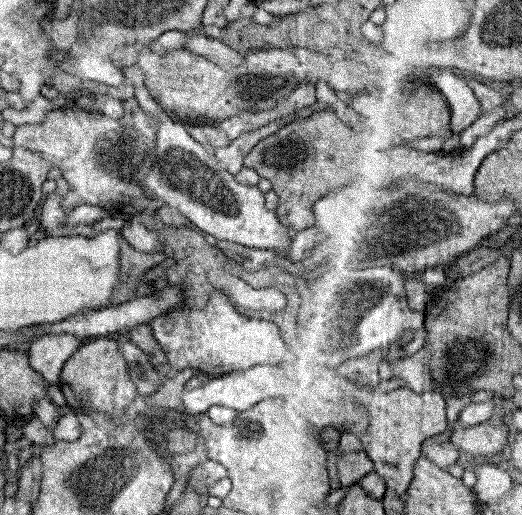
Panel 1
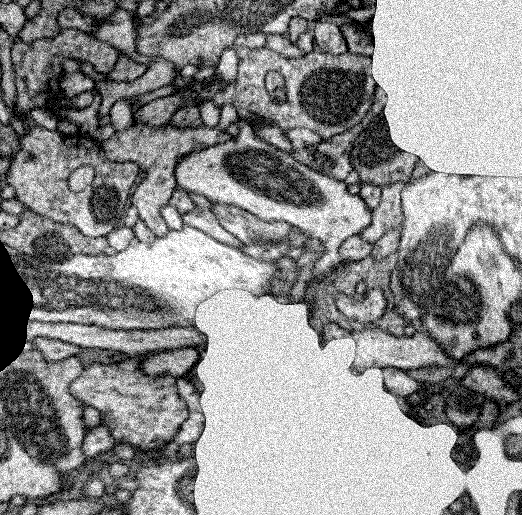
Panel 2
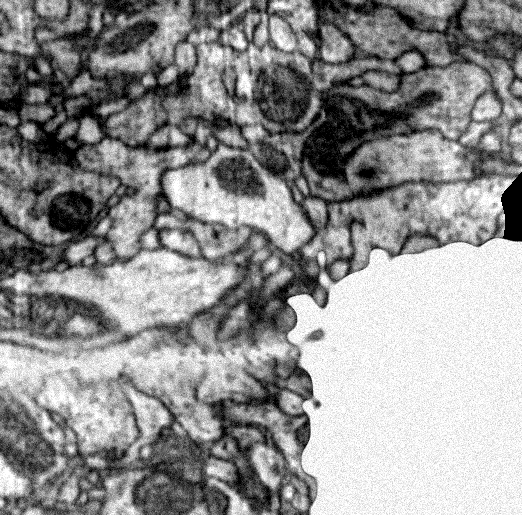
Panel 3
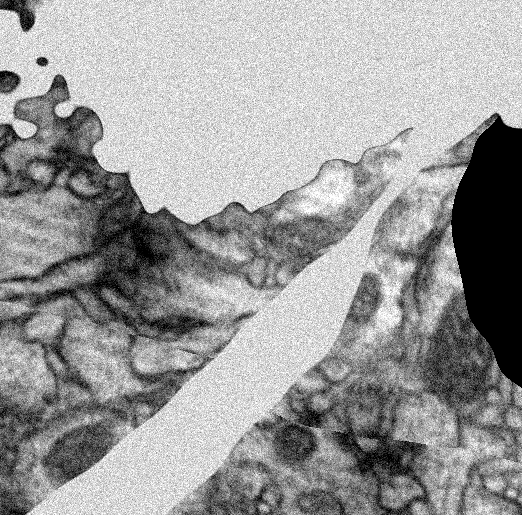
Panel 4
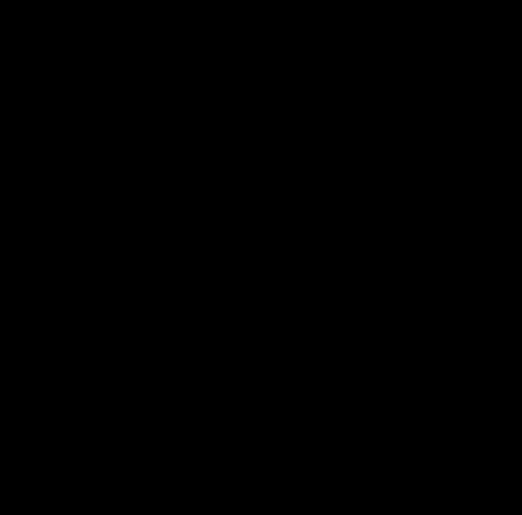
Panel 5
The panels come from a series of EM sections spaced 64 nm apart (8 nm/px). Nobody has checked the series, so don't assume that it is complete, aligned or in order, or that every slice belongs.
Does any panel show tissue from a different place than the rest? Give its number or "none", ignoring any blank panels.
none

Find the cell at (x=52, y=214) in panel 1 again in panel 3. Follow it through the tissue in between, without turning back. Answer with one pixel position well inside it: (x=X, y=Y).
(x=104, y=253)

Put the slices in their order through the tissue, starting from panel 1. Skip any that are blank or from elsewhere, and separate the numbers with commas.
1, 4, 2, 3

